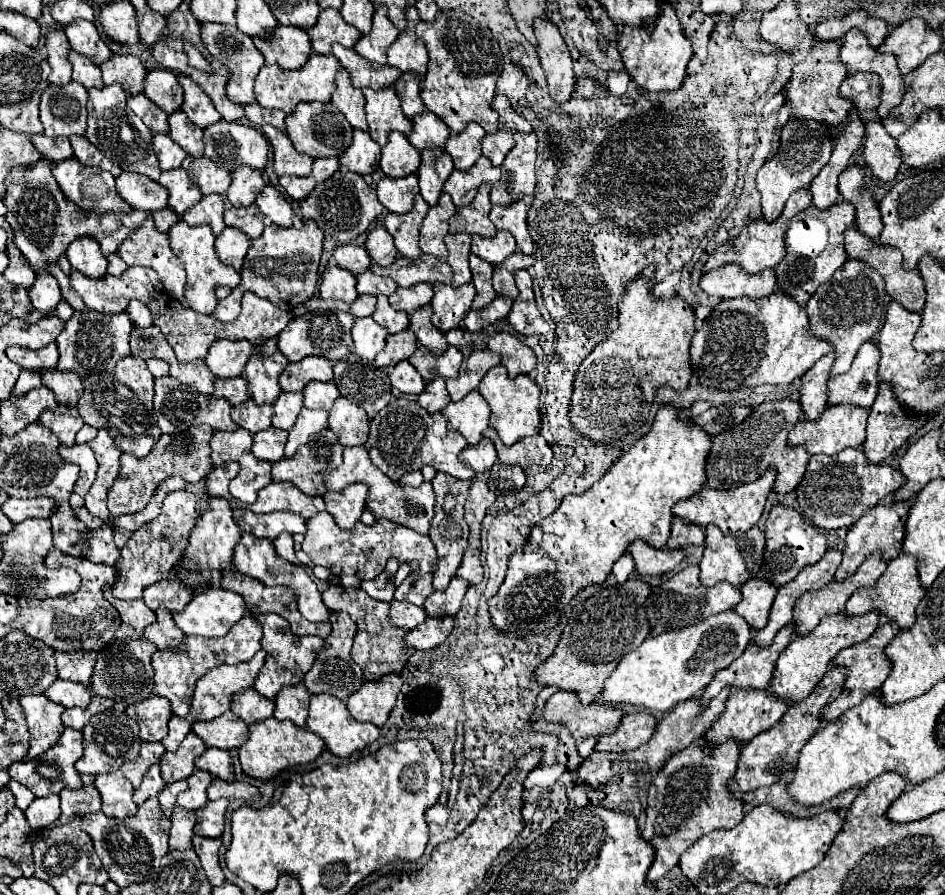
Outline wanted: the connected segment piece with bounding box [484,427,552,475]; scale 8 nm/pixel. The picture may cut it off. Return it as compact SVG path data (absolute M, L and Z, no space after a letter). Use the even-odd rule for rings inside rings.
M486 429L484 433L488 439L494 441L496 451L498 451L498 461L506 463L506 465L518 465L524 469L526 475L530 473L538 473L544 471L550 461L552 461L552 449L548 445L548 441L542 435L532 435L532 437L524 437L520 441L516 441L514 445L506 447L498 433L494 429Z

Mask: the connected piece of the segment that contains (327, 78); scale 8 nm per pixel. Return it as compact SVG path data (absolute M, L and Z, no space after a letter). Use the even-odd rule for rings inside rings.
M312 53L308 63L302 69L296 71L286 71L278 65L262 65L258 77L256 77L256 87L254 93L258 97L258 103L266 109L280 109L286 115L294 113L298 103L304 101L320 101L320 103L328 103L334 91L334 75L340 69L340 63L334 55L318 55Z

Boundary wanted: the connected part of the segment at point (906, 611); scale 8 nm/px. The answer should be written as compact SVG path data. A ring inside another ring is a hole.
M900 555L896 559L892 559L888 563L886 573L882 573L882 577L878 579L878 583L872 589L858 589L850 601L846 603L844 615L846 617L858 617L864 613L872 613L872 611L880 611L880 615L888 617L890 621L898 623L898 627L902 631L910 629L910 625L914 625L916 621L916 607L922 601L926 589L922 589L920 581L918 581L918 571L916 571L916 557L912 555Z

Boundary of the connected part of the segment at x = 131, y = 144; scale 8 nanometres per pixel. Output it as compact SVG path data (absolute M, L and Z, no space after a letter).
M108 85L102 89L90 89L88 91L88 129L86 139L100 149L114 165L122 167L124 171L134 171L140 175L146 175L154 181L160 177L160 167L156 153L152 149L152 131L142 123L140 117L136 117L128 105L126 105L126 93L122 85Z

